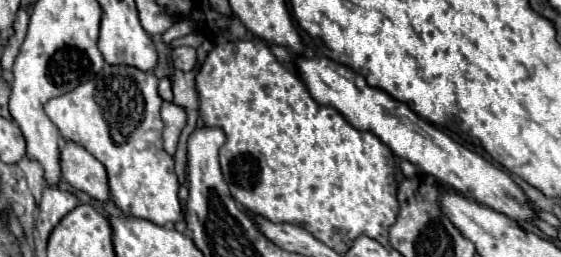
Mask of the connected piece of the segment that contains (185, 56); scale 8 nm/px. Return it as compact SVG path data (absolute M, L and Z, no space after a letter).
M176 47L172 51L172 63L180 71L192 71L196 65L196 49L194 47Z

